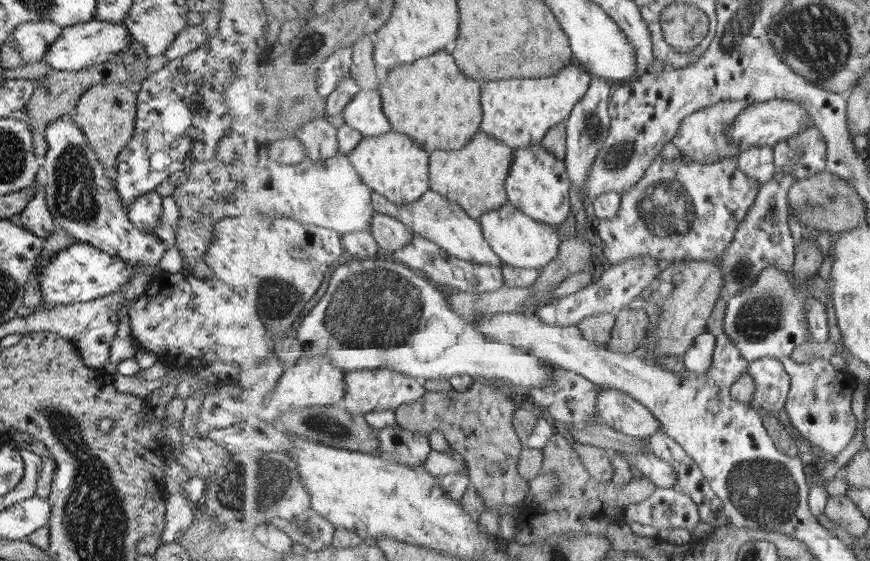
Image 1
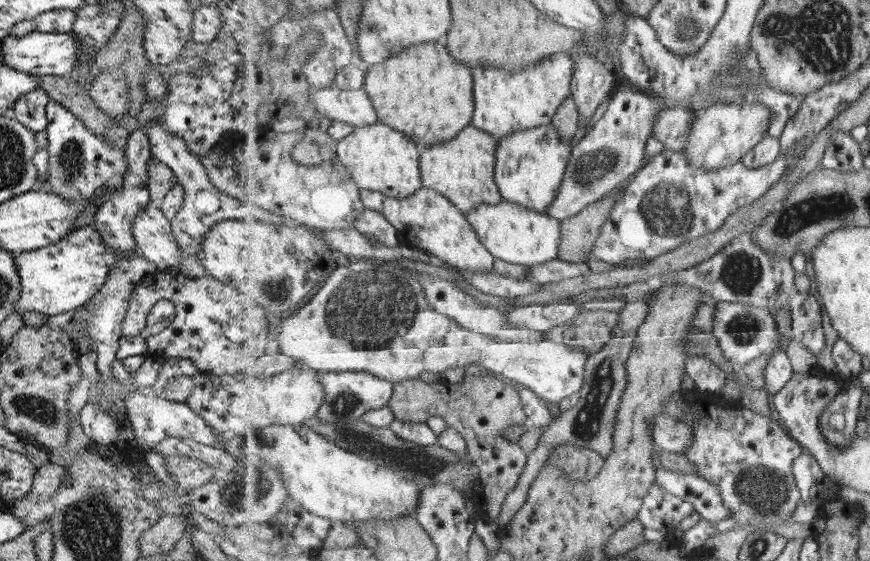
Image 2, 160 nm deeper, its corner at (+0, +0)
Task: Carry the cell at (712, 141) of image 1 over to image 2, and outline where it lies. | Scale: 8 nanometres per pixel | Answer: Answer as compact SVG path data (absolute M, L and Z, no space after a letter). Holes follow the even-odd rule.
M683 106L661 112L653 128L655 139L663 143L669 151L687 150L695 118L696 112Z

